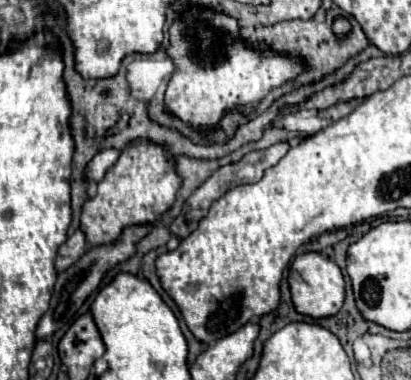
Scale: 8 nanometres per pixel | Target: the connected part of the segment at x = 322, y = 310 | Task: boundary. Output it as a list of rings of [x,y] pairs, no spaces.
[[[318,252],[300,254],[294,260],[294,264],[288,272],[288,286],[290,286],[292,304],[294,304],[296,312],[302,314],[302,316],[310,316],[314,320],[334,316],[344,304],[344,278],[342,278],[342,272],[336,266],[336,262],[332,262],[330,258],[324,258]]]

